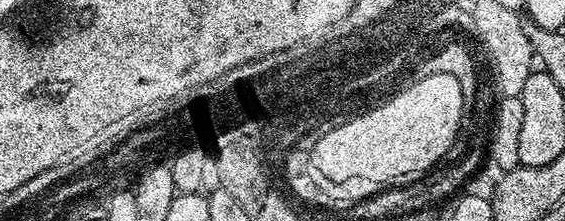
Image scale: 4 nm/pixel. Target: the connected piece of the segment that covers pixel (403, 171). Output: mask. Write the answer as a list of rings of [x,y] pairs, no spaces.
[[[433,73],[403,90],[396,90],[391,96],[393,97],[388,103],[383,103],[340,127],[339,124],[332,126],[331,131],[320,137],[310,152],[313,165],[327,181],[347,183],[350,179],[364,179],[367,183],[379,183],[375,185],[391,185],[430,172],[440,162],[438,159],[450,149],[459,126],[464,126],[465,123],[461,85],[457,78],[447,73]]]

